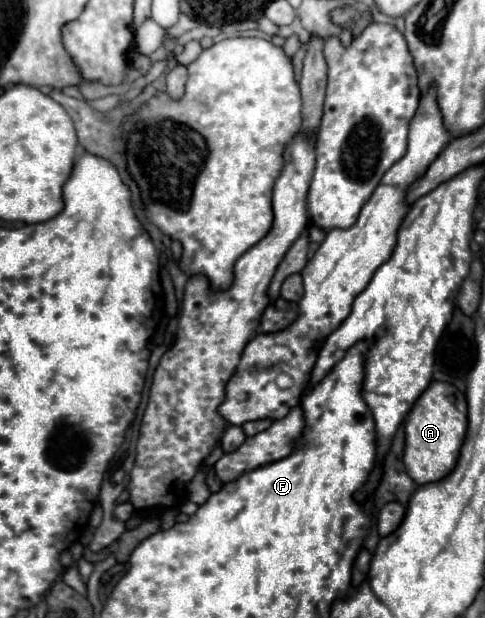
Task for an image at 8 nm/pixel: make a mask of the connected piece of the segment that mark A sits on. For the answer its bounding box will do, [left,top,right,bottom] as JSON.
[403,382,467,484]

